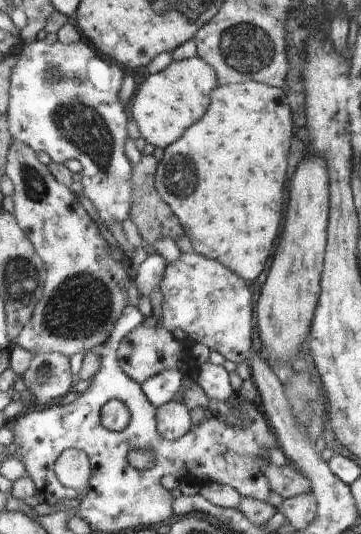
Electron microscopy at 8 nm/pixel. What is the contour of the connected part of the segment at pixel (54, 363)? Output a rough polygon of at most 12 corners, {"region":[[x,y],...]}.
{"region":[[36,355],[23,377],[41,406],[78,381],[69,356]]}

